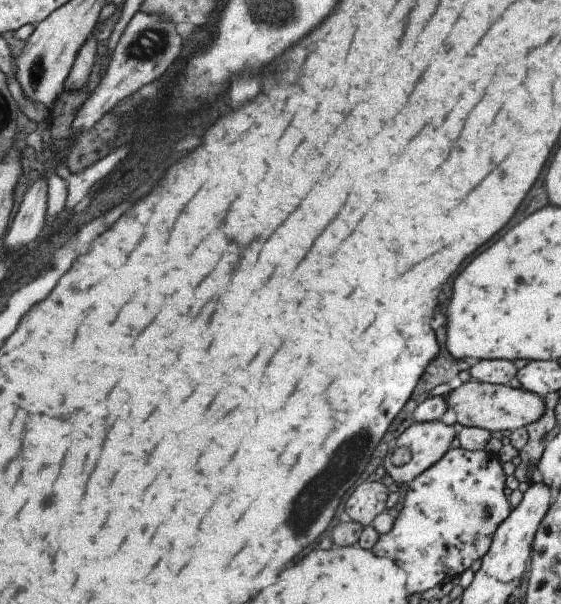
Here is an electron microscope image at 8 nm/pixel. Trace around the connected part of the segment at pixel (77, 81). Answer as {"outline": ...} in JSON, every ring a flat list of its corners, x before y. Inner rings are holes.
{"outline":[[89,36,83,43,63,83,64,90,80,90,87,86,87,82,93,74,94,58,97,56,97,44,98,42,93,36]]}

